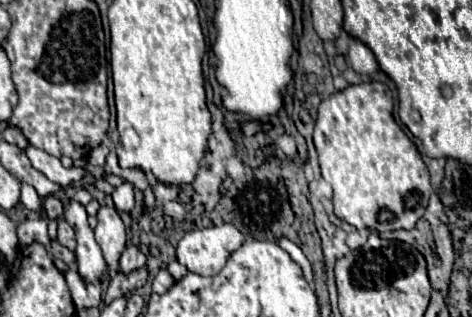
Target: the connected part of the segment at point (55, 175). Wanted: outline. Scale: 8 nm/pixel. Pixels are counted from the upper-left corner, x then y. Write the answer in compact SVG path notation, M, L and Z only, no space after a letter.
M28 144L24 148L24 152L26 152L26 156L32 162L32 166L38 172L42 172L48 180L52 180L52 182L56 182L60 186L68 186L72 182L78 182L82 176L86 176L86 170L84 168L74 168L74 166L72 168L64 168L58 158L46 154L40 148L34 148L32 144Z

